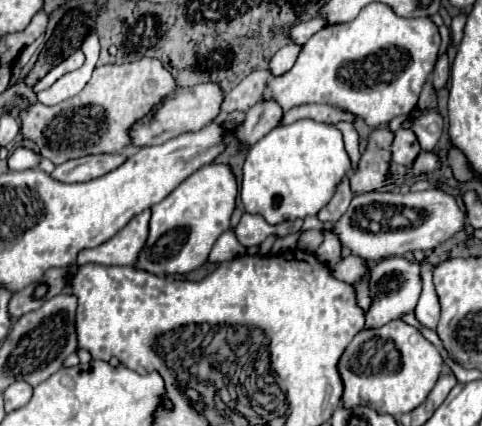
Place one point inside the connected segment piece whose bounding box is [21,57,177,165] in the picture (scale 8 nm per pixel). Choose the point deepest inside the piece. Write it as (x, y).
(98, 119)

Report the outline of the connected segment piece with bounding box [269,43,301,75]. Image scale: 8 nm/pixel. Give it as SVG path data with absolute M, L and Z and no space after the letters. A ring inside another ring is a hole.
M289 43L283 49L279 49L269 65L271 75L281 75L281 71L289 71L289 67L293 67L293 63L297 59L297 51L301 51L301 47L295 43Z

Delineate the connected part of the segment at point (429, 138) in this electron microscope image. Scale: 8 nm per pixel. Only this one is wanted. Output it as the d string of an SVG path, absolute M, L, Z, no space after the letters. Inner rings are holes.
M419 109L413 111L413 117L415 117L415 123L409 125L405 123L403 127L409 127L415 131L421 148L423 151L433 151L439 137L441 137L441 131L443 131L443 119L437 111L429 111L429 113L423 113Z

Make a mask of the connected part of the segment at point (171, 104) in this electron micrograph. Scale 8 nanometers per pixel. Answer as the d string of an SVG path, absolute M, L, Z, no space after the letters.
M199 83L195 87L181 87L173 95L169 95L169 99L165 99L165 103L161 103L161 107L153 111L153 115L149 115L149 119L145 119L145 123L141 123L137 131L133 131L133 145L141 147L141 145L163 143L173 135L199 131L219 115L221 103L223 103L223 89L217 83Z

